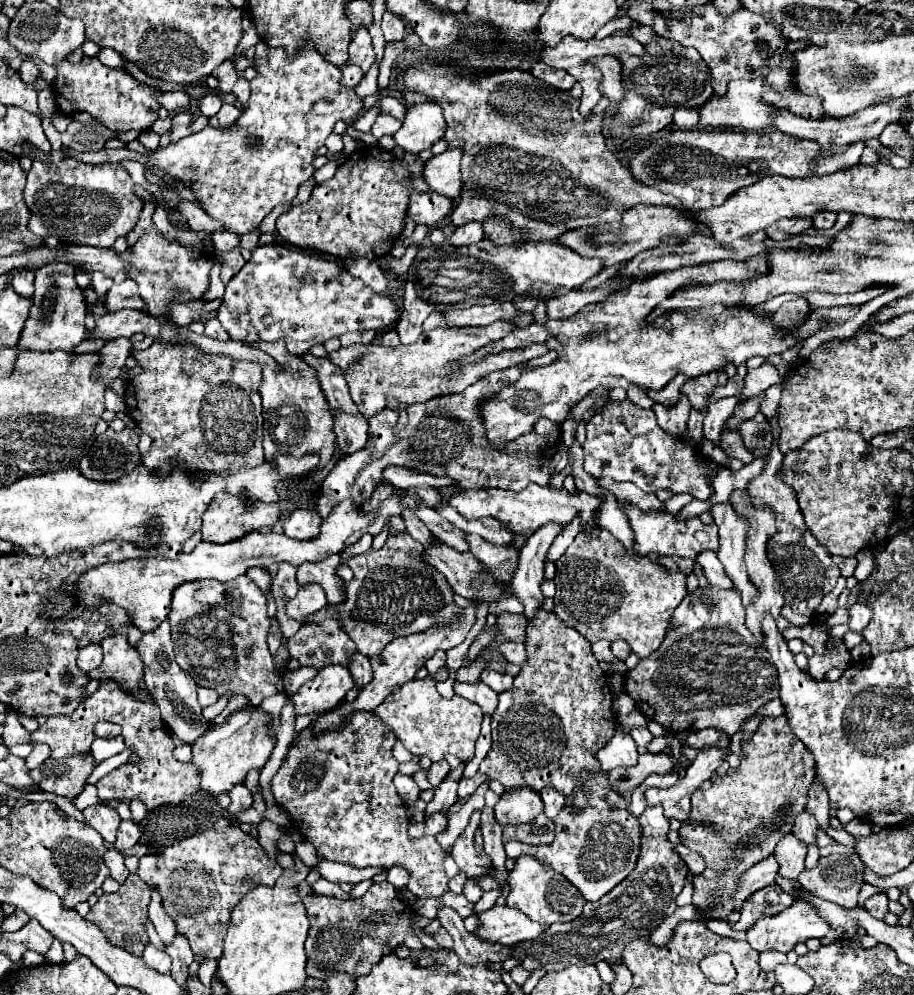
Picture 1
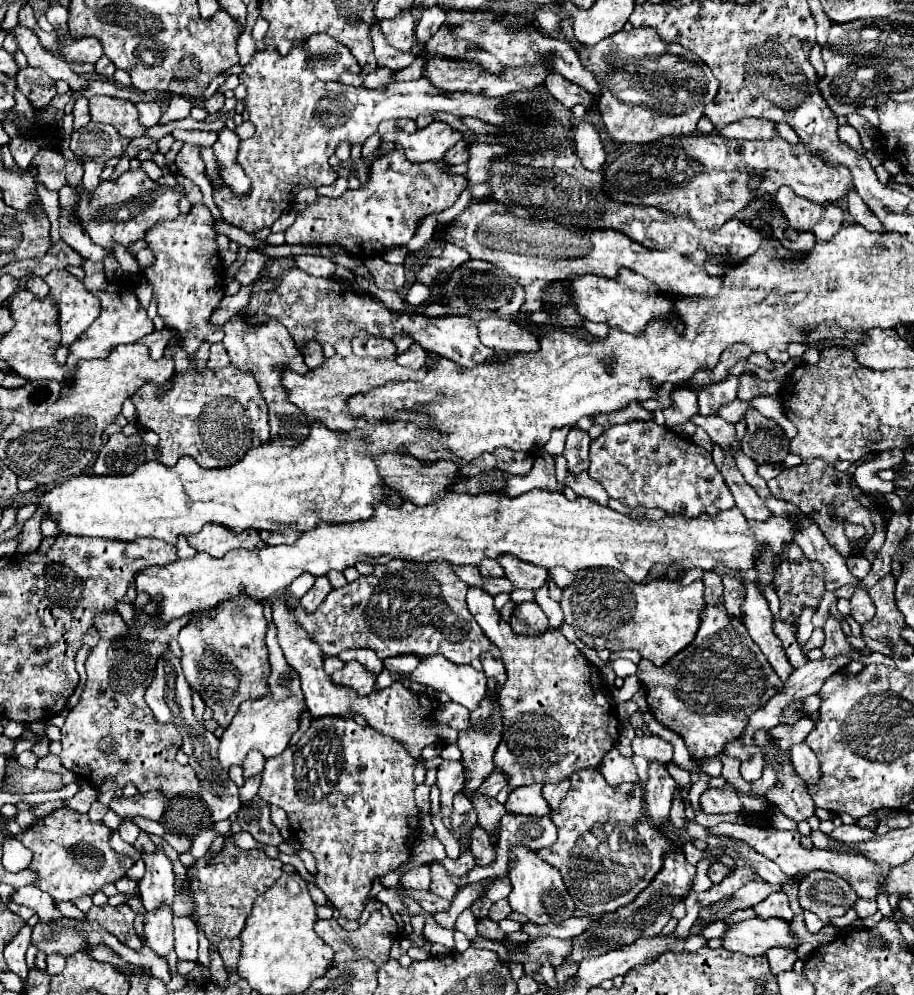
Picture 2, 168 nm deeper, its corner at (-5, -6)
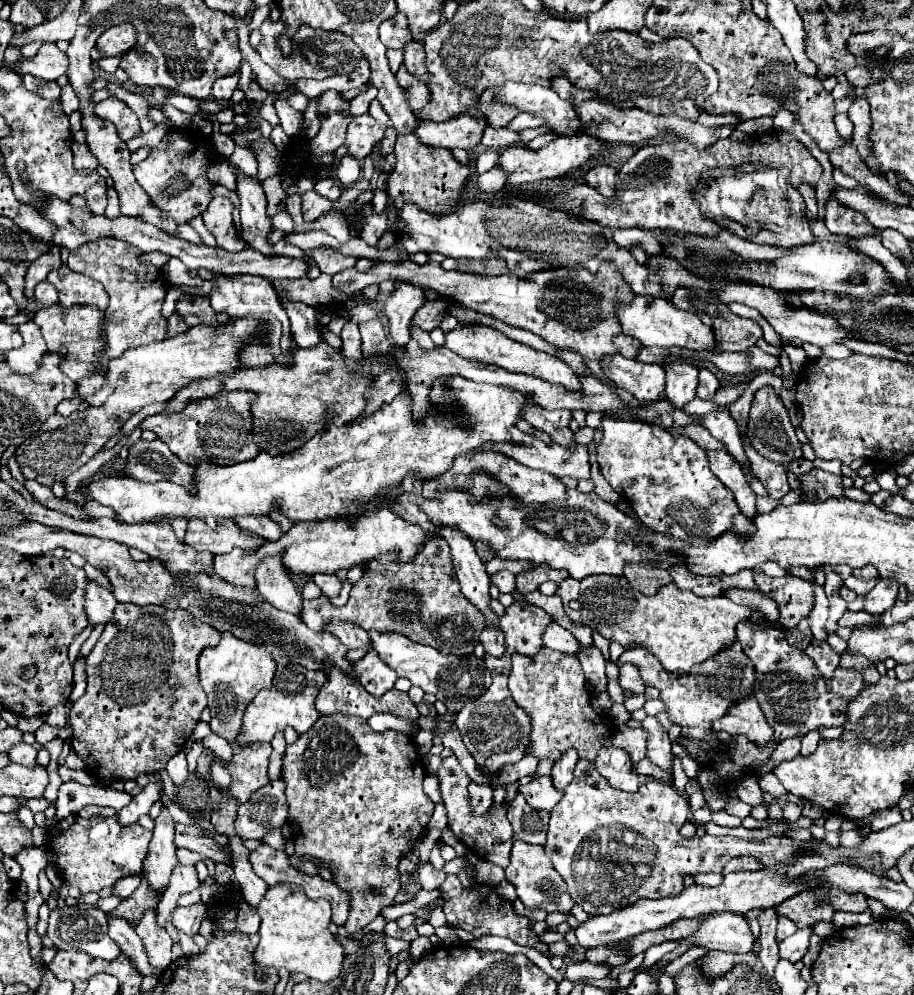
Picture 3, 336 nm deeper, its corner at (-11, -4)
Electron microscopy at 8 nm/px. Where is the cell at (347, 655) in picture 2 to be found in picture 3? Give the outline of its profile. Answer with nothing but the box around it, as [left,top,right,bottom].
[327,622,373,648]

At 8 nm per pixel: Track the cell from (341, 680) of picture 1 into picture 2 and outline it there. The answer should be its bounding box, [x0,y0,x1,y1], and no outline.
[331,660,377,696]

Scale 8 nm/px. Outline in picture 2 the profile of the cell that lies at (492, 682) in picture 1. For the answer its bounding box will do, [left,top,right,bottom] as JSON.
[481,652,505,684]

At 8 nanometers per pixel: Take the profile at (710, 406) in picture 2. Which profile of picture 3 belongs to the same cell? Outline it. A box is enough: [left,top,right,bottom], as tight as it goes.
[697,370,719,400]

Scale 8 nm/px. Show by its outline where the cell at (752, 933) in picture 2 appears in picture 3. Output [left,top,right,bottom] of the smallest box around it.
[653,912,757,978]

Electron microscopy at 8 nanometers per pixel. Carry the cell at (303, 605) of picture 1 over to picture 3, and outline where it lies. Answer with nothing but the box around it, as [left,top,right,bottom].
[313,574,341,598]

